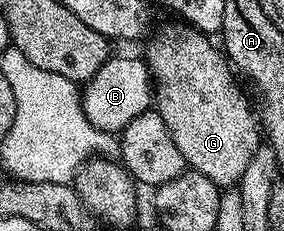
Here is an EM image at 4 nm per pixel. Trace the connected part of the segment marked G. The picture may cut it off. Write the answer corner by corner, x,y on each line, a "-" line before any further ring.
195,30
190,33
191,44
178,44
171,36
159,36
147,48
147,56
145,55
145,63
151,69
151,78
154,84
153,88
153,108
154,111
161,114
161,118
165,122
165,126
169,126
169,134
173,134
173,142
177,142
177,150
181,150
181,154
185,158
187,168
192,172
200,172
205,174
205,178
209,178
209,182
213,182
220,188
234,189
239,183
239,179
245,174
245,168
249,166
249,160
253,158
253,154
261,146
261,124
251,113
251,104
247,101
245,93
239,89
239,84
235,81
236,73
233,71
232,65
229,63
226,55
218,47
215,48
210,44
208,37
204,33

